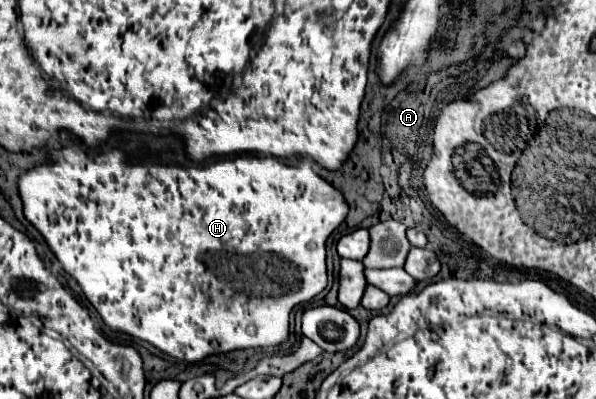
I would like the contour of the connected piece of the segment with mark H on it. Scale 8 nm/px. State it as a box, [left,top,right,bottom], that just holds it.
[18,147,348,363]

